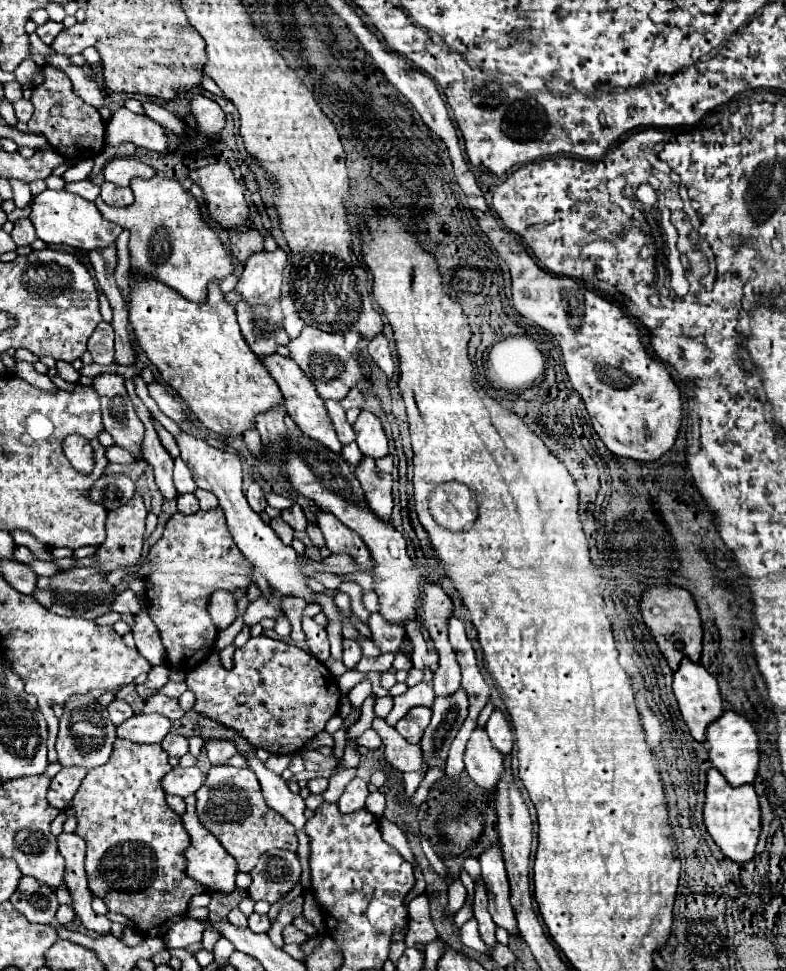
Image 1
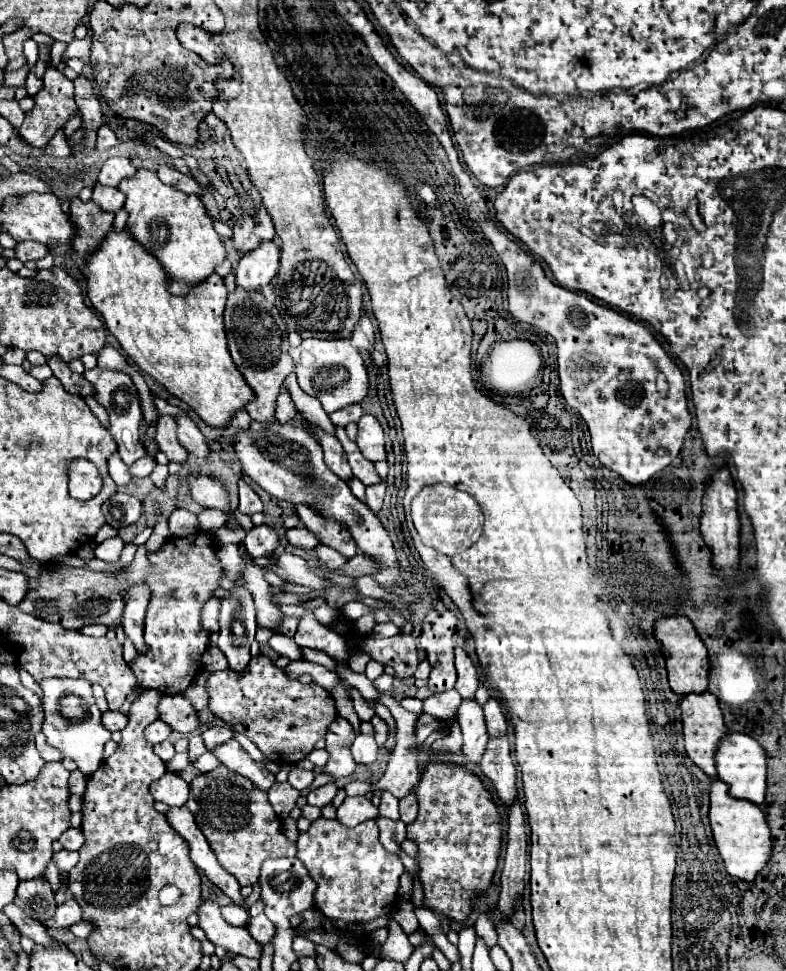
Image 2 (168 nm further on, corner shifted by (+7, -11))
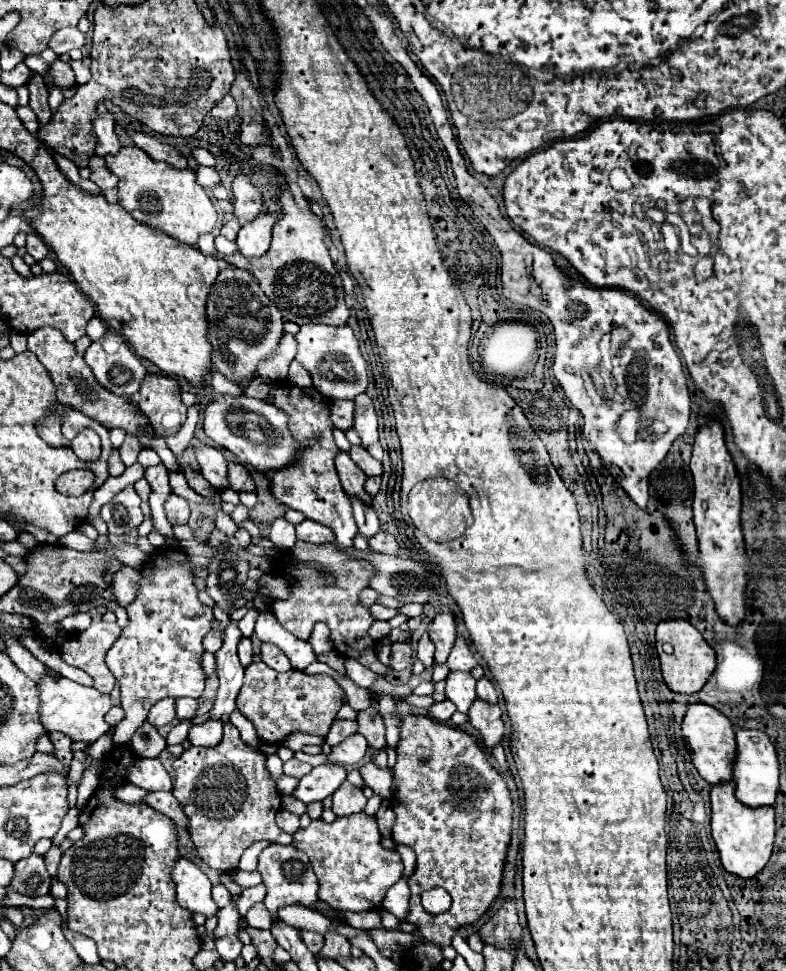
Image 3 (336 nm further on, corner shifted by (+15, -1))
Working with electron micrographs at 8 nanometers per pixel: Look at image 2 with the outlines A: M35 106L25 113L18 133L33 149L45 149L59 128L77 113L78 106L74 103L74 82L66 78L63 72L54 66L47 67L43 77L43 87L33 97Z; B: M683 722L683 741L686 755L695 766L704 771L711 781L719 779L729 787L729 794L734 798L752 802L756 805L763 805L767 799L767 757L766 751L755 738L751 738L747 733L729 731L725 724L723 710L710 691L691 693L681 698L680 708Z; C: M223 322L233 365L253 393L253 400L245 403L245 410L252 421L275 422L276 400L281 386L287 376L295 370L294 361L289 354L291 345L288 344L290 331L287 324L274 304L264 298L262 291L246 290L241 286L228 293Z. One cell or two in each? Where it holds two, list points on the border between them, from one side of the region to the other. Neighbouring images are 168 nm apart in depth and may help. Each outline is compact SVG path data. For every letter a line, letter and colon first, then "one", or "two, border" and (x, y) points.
A: one
B: two, border (729, 731), (717, 744), (714, 754), (717, 778)
C: one

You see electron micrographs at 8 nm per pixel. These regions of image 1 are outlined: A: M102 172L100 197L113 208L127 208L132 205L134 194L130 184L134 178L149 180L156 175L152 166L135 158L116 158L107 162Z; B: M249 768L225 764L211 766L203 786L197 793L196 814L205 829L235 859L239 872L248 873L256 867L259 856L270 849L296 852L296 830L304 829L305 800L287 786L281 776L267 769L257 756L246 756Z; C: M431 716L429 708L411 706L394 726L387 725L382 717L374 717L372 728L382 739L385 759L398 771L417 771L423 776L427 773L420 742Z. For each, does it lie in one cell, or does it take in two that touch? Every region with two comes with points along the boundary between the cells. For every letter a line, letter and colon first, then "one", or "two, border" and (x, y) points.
A: two, border (103, 180), (106, 179), (117, 186), (129, 187)
B: two, border (249, 768), (257, 778), (265, 802), (296, 829)
C: two, border (394, 726), (403, 739), (419, 744)

